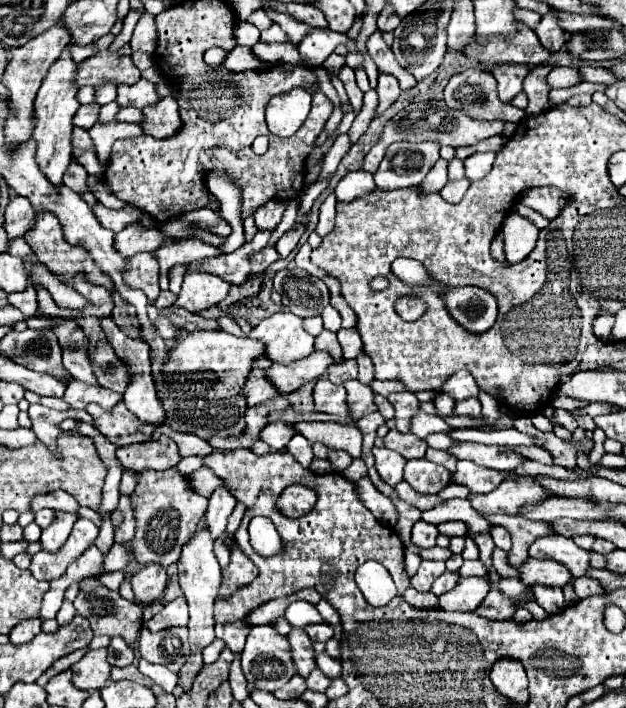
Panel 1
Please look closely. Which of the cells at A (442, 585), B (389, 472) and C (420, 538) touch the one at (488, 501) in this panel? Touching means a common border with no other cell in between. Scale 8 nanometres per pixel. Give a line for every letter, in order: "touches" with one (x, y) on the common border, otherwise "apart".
A: apart
B: apart
C: apart

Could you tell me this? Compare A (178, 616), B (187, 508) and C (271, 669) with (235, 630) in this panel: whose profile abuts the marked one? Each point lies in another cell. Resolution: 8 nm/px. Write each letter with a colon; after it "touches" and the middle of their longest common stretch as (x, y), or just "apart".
A: apart
B: apart
C: touches (245, 638)

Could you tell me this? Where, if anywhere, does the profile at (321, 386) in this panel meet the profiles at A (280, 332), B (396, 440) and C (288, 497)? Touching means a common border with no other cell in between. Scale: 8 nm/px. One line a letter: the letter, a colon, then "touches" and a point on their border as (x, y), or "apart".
A: apart
B: apart
C: apart

